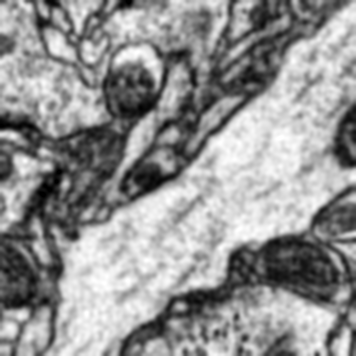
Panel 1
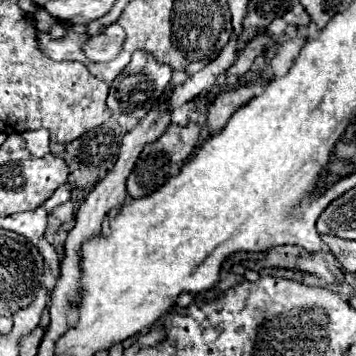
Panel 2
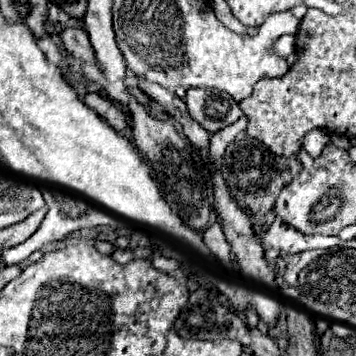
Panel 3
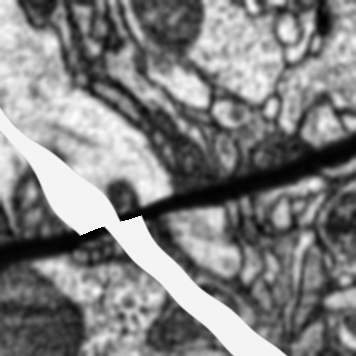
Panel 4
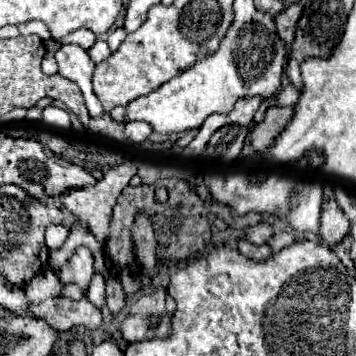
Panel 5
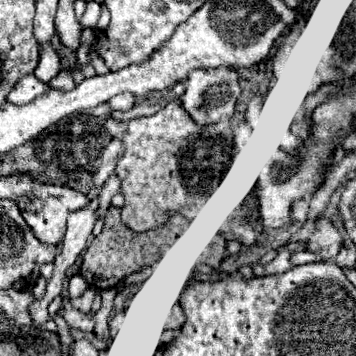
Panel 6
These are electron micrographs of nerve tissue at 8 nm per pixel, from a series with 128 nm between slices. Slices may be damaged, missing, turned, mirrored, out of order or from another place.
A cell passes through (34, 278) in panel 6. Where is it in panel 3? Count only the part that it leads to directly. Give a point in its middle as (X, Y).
(339, 286)

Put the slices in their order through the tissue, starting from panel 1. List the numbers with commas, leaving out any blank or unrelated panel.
1, 2, 3, 4, 5, 6

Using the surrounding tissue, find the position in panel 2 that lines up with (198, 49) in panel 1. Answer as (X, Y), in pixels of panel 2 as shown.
(199, 46)

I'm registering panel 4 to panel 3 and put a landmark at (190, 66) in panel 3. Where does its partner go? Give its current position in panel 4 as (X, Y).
(215, 65)

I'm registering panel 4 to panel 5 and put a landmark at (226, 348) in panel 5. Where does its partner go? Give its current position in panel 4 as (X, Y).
(116, 351)

